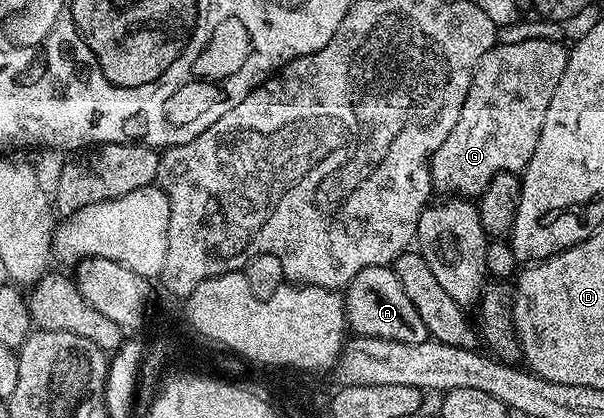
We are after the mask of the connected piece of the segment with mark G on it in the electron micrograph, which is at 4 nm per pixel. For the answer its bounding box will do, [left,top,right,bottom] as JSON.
[430,40,569,198]

